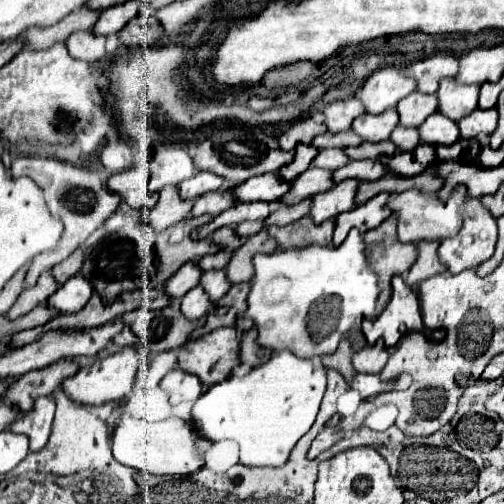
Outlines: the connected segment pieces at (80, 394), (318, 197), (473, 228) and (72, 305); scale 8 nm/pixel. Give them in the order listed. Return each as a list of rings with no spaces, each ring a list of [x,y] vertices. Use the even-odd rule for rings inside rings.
[[[121,348],[113,356],[95,360],[95,364],[81,366],[81,370],[75,376],[67,378],[67,382],[61,384],[61,390],[71,400],[81,402],[81,404],[99,406],[99,404],[105,404],[105,402],[117,402],[131,390],[131,386],[135,382],[135,376],[137,376],[139,368],[145,364],[145,360],[147,358],[143,354],[139,354],[135,348]]]
[[[343,180],[339,184],[335,184],[333,188],[329,188],[327,192],[315,194],[311,198],[311,210],[309,216],[313,218],[313,222],[321,224],[329,218],[335,218],[341,212],[353,210],[355,206],[355,190],[357,190],[357,180]]]
[[[469,198],[463,204],[463,226],[461,226],[461,230],[457,232],[457,236],[441,240],[437,254],[439,254],[439,260],[447,266],[447,270],[451,274],[459,274],[467,268],[477,268],[481,262],[485,262],[493,254],[495,242],[497,242],[495,218],[489,214],[487,208],[483,208],[479,198]]]
[[[75,274],[63,286],[59,286],[55,294],[49,296],[45,306],[51,310],[57,310],[59,314],[73,314],[87,304],[87,300],[91,298],[91,292],[93,292],[91,282],[81,278],[81,274]]]

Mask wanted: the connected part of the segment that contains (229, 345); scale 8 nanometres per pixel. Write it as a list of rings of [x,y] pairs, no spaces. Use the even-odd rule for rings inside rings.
[[[217,328],[179,350],[179,366],[195,374],[205,386],[225,380],[239,364],[239,340],[235,328]]]

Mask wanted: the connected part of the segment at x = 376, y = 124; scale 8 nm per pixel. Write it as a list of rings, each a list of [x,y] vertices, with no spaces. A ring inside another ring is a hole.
[[[389,108],[377,116],[373,114],[361,114],[353,120],[351,130],[359,134],[365,142],[383,142],[389,140],[389,134],[399,124],[399,116],[395,108]]]

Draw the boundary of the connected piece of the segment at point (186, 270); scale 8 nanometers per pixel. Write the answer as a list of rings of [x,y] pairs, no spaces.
[[[185,264],[181,266],[163,286],[161,290],[171,298],[171,300],[179,300],[183,298],[191,288],[195,288],[199,284],[201,278],[201,270],[195,264]]]

